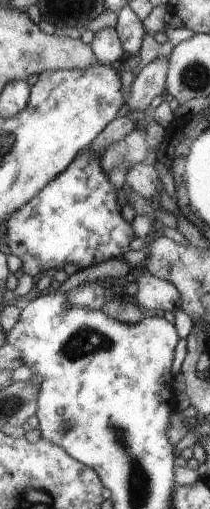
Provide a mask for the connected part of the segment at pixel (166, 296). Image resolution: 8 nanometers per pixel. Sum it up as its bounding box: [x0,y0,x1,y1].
[134,271,181,314]

